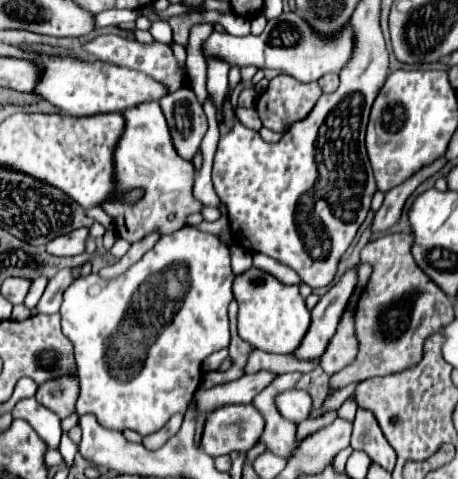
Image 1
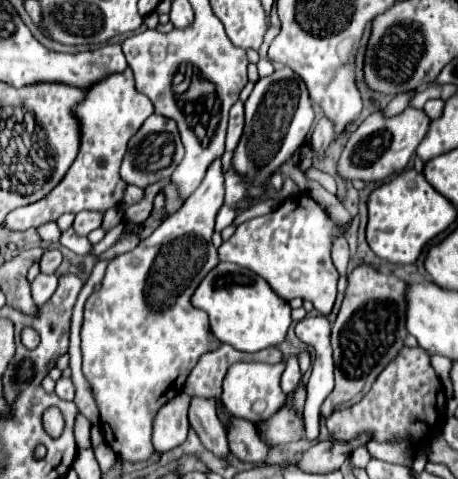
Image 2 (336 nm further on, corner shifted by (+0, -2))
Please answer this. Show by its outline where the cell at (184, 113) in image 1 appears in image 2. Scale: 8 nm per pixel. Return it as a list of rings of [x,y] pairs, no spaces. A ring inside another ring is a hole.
[[[152,114],[142,124],[142,128],[136,132],[136,136],[132,136],[128,154],[126,154],[126,158],[122,162],[122,168],[120,168],[120,176],[128,184],[146,188],[154,182],[168,180],[170,174],[174,172],[174,168],[180,164],[182,156],[184,156],[184,148],[182,148],[182,140],[180,140],[180,132],[178,132],[176,122],[166,118],[166,116]]]

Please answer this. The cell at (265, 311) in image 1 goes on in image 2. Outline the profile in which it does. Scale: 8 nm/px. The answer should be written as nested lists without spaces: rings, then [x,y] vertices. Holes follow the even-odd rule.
[[[220,262],[210,274],[206,274],[192,296],[192,304],[210,316],[212,332],[220,342],[226,342],[242,352],[260,352],[282,344],[292,324],[290,304],[276,296],[262,276],[230,262]]]

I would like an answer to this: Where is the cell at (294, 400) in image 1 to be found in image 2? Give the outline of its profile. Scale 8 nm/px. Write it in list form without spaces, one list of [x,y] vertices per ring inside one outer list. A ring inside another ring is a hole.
[[[242,362],[242,364],[234,364],[234,368],[230,368],[230,372],[224,378],[224,392],[222,392],[222,404],[224,408],[236,416],[236,418],[244,418],[250,422],[258,422],[258,420],[266,420],[272,414],[276,414],[280,408],[284,408],[284,404],[288,402],[288,396],[282,392],[280,388],[280,374],[284,372],[284,362],[280,364],[258,364],[258,362]]]

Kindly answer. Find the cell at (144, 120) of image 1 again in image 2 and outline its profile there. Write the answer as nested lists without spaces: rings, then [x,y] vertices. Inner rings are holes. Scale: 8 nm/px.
[[[128,68],[118,76],[110,76],[110,80],[102,80],[98,88],[90,88],[86,100],[78,104],[74,112],[80,116],[82,124],[82,150],[78,152],[78,158],[70,166],[66,178],[46,198],[10,212],[4,220],[6,228],[28,230],[56,222],[66,212],[106,212],[110,208],[122,206],[124,190],[128,184],[120,178],[120,166],[128,152],[130,138],[138,132],[146,118],[154,114],[154,104],[148,100],[148,96],[134,88],[134,76]]]

